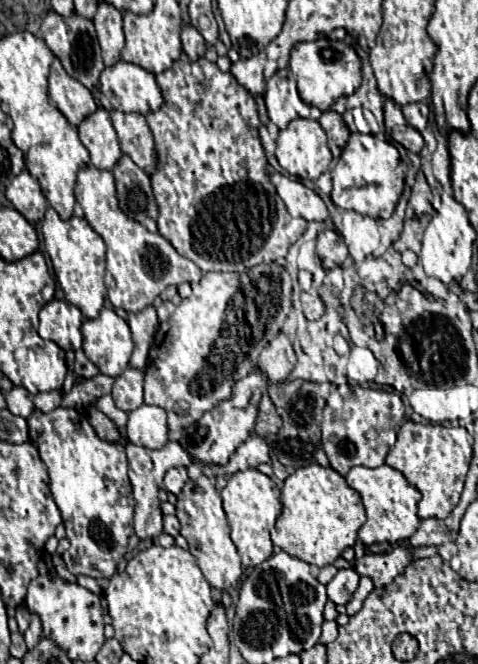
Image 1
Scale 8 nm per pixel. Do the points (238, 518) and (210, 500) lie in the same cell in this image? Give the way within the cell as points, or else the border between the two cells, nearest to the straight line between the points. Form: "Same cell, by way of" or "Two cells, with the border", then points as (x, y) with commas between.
Two cells, with the border (220, 492), (223, 499), (223, 508), (231, 527), (231, 540), (237, 547), (242, 567), (246, 571)

